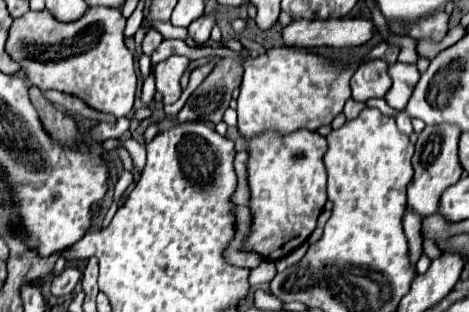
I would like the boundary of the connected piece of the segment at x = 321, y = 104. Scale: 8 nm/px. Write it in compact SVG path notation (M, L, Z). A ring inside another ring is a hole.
M163 40L161 46L151 54L151 64L169 58L173 52L183 52L191 60L231 56L245 64L243 84L237 98L237 128L245 140L251 140L253 136L261 136L265 132L287 136L299 128L317 130L325 124L331 124L333 118L343 112L343 104L351 96L349 78L357 68L357 64L343 68L341 62L327 62L313 52L297 48L275 48L257 58L243 58L238 52L228 48L191 48L181 40Z

